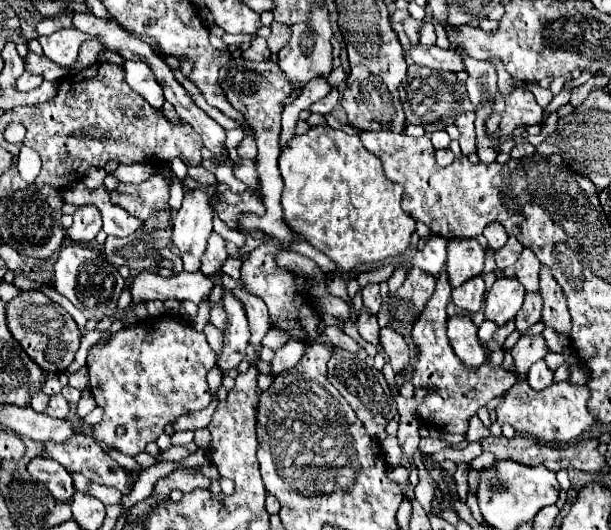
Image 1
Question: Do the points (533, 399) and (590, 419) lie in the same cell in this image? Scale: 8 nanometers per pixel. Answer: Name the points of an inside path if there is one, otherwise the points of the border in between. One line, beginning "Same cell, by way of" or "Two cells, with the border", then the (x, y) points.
Same cell, by way of (540, 406), (566, 404)

